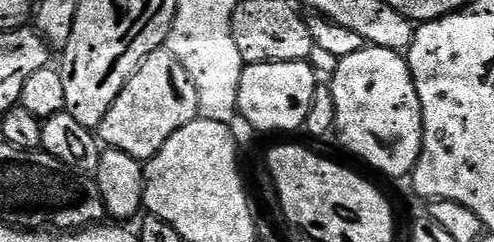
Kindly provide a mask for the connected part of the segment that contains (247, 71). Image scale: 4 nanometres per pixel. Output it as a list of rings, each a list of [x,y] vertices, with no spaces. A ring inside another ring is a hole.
[[[309,62],[248,63],[243,66],[238,114],[258,131],[294,131],[305,128],[313,94],[320,79]]]

